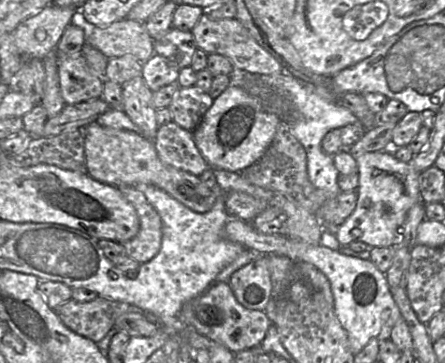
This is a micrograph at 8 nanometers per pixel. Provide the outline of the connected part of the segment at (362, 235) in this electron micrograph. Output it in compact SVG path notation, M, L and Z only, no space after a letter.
M375 151L354 157L358 165L359 185L357 203L354 211L342 223L335 234L341 246L348 246L354 241L361 241L371 247L390 247L396 241L398 229L403 225L409 209L420 199L420 174L412 163L399 161L394 151Z

